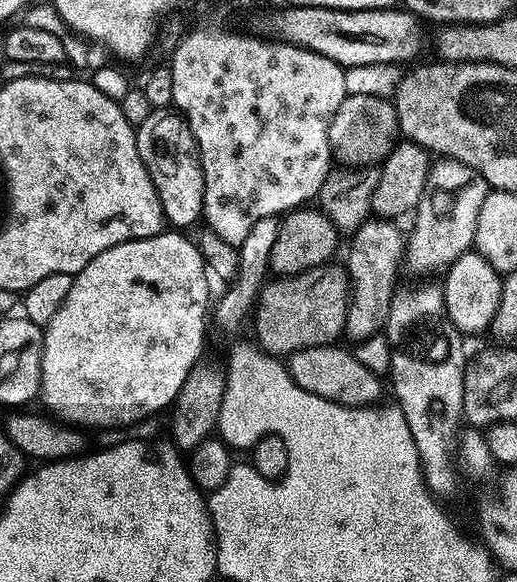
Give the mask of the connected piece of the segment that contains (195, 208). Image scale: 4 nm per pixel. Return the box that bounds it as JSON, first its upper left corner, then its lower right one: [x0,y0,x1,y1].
[136,109,205,229]

